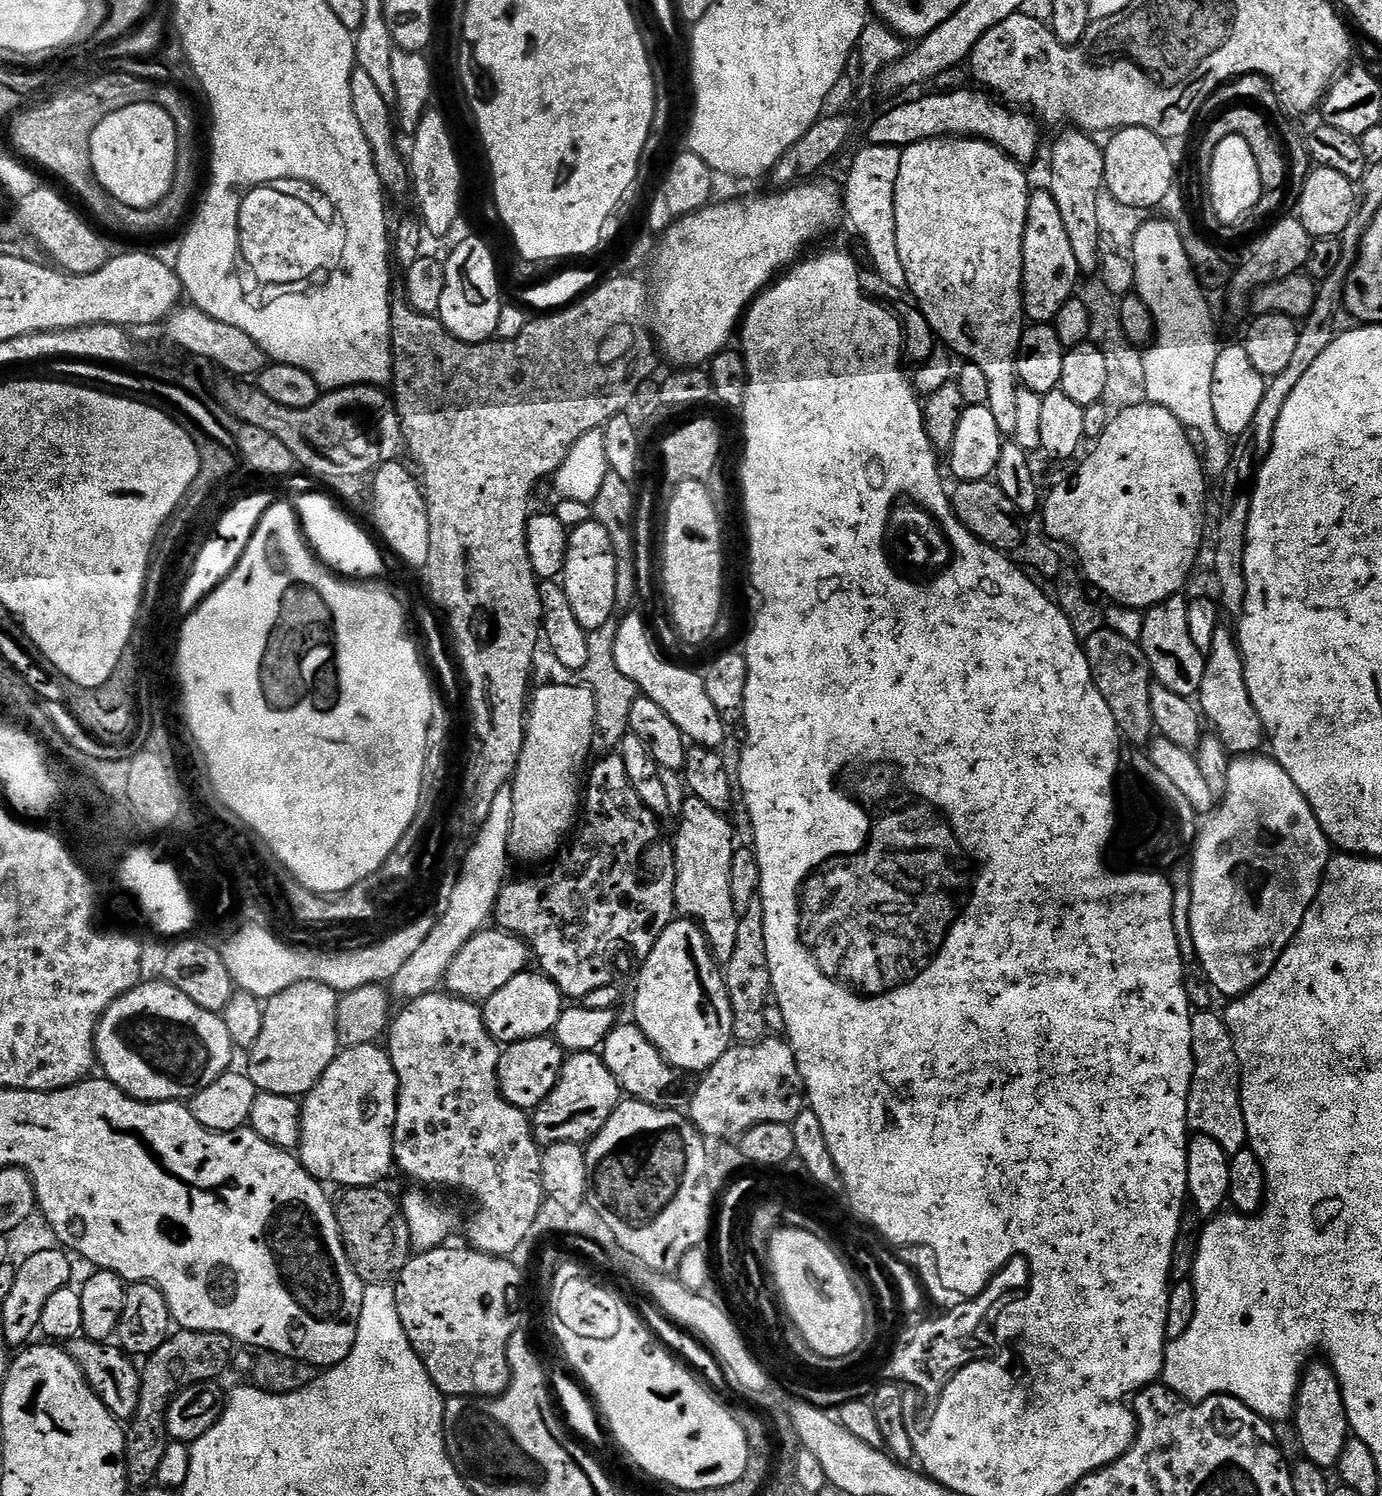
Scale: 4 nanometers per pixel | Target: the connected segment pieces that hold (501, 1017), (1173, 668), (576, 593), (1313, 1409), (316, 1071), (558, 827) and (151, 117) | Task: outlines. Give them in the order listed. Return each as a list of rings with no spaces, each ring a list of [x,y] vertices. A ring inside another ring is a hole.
[[[525,970],[510,978],[498,994],[490,994],[490,998],[483,1001],[482,1011],[486,1030],[497,1044],[507,1046],[520,1040],[532,1040],[535,1036],[548,1036],[555,1029],[565,1007],[566,997],[550,977],[536,970]]]
[[[1177,594],[1147,609],[1143,613],[1142,634],[1138,643],[1146,654],[1155,683],[1166,686],[1166,690],[1174,690],[1174,694],[1179,696],[1196,698],[1202,686],[1202,674],[1206,674],[1206,654],[1198,650],[1190,634],[1188,601],[1187,595]]]
[[[593,518],[582,522],[582,526],[571,529],[568,533],[562,587],[566,598],[570,598],[570,610],[574,610],[574,618],[582,622],[588,633],[610,623],[613,619],[612,611],[617,611],[615,577],[616,555],[606,526]]]
[[[1327,1362],[1309,1363],[1300,1378],[1300,1389],[1296,1391],[1296,1436],[1300,1439],[1303,1459],[1314,1462],[1314,1466],[1325,1470],[1335,1469],[1342,1458],[1342,1450],[1350,1439],[1348,1415],[1342,1398],[1342,1390],[1332,1365]]]
[[[318,980],[300,981],[264,1004],[262,1034],[247,1053],[246,1074],[262,1092],[303,1097],[322,1078],[336,1057],[338,993]]]
[[[544,684],[531,693],[524,721],[522,754],[510,781],[513,818],[508,855],[513,861],[521,860],[524,864],[551,861],[561,851],[560,843],[567,838],[572,823],[578,820],[582,808],[582,781],[598,733],[592,689],[577,684]]]
[[[135,104],[126,106],[126,110],[114,110],[98,122],[90,138],[96,181],[126,206],[155,208],[163,204],[175,185],[181,144],[176,135],[176,119],[165,108]]]

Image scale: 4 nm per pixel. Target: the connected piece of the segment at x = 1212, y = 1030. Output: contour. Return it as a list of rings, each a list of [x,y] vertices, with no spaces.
[[[1197,1011],[1192,1017],[1194,1074],[1188,1095],[1188,1127],[1193,1133],[1214,1138],[1229,1154],[1245,1151],[1248,1135],[1240,1101],[1240,1063],[1236,1044],[1223,1015]]]

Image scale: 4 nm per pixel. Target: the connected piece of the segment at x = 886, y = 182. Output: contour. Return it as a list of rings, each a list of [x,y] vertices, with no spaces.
[[[869,144],[863,147],[855,156],[844,181],[842,202],[846,222],[848,220],[864,242],[879,280],[890,289],[904,294],[908,292],[908,283],[898,255],[897,219],[894,215],[894,190],[901,169],[902,150]]]

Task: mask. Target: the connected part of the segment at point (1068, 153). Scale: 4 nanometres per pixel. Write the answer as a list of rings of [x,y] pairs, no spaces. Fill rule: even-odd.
[[[1071,130],[1072,132],[1064,132],[1056,141],[1052,144],[1052,185],[1050,185],[1050,191],[1054,202],[1058,202],[1058,214],[1062,214],[1062,226],[1066,226],[1066,235],[1070,237],[1070,246],[1074,250],[1074,258],[1078,262],[1081,273],[1092,274],[1097,271],[1100,267],[1100,261],[1102,259],[1102,251],[1100,252],[1100,239],[1102,240],[1102,233],[1098,224],[1098,213],[1097,213],[1097,197],[1100,189],[1104,188],[1104,150],[1103,147],[1098,143],[1095,144],[1093,137],[1089,133],[1083,130]]]

